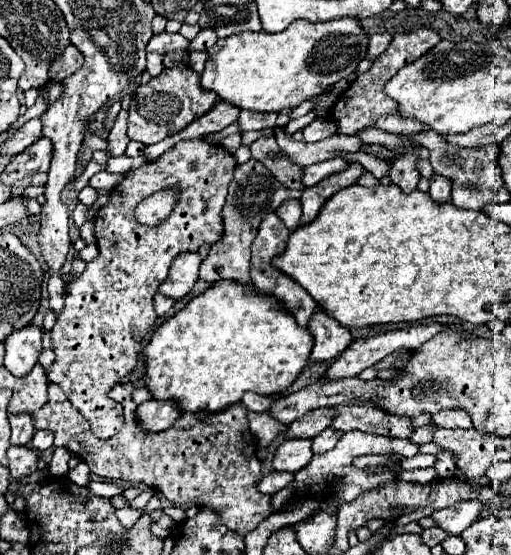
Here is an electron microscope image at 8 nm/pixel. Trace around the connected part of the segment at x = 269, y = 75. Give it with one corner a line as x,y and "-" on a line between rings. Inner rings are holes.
347,17
331,23
327,21
327,25
311,25
309,21
299,19
299,21
293,21
281,33
245,31
235,37
219,39
207,51
209,59
205,63
205,71
201,73
201,87
207,91
215,91
223,101
239,109
277,111
277,113
283,109
295,109
303,101
325,93
343,77
349,77
357,69
359,61
367,57
367,45
369,45
369,35
363,31
361,23

